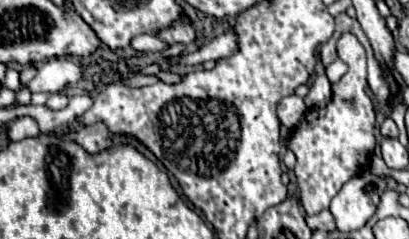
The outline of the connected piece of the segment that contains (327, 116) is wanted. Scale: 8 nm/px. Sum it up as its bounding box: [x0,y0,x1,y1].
[285,32,377,214]

